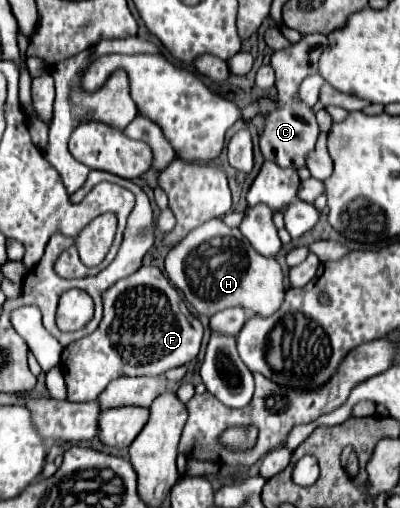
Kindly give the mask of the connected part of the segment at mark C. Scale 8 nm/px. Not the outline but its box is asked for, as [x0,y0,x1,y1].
[260,35,326,169]

